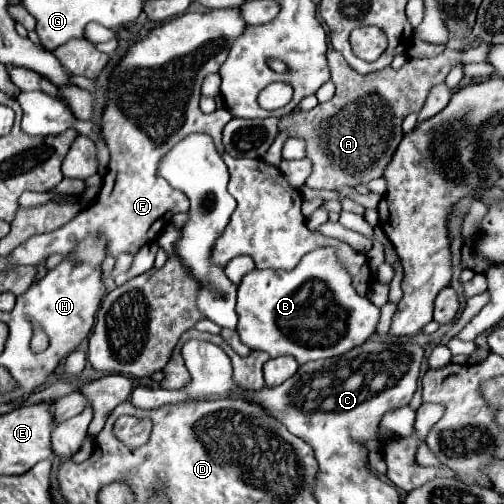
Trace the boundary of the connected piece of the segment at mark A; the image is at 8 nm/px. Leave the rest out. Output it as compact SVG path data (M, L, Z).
M483 42L460 54L445 50L434 58L409 58L399 70L387 66L367 76L355 72L339 52L329 48L327 64L331 82L337 86L335 96L325 104L317 104L313 110L281 118L281 130L289 128L291 136L307 140L307 158L313 162L313 172L305 184L313 190L337 190L379 178L403 138L403 118L423 108L429 88L446 79L449 66L455 62L462 65L487 62L489 48L491 44Z

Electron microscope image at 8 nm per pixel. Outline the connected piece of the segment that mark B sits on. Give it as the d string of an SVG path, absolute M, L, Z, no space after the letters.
M317 248L301 258L301 262L293 270L251 270L243 276L237 290L237 306L235 312L239 316L237 332L241 342L251 350L263 350L269 356L293 356L299 364L333 358L349 352L355 346L361 346L373 332L379 322L379 308L369 302L369 298L355 292L351 286L351 276L345 266L339 262L335 248Z

